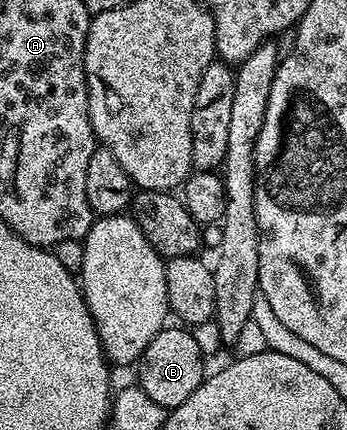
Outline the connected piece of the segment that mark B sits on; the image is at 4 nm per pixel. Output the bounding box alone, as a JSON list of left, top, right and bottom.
[137,325,205,408]

